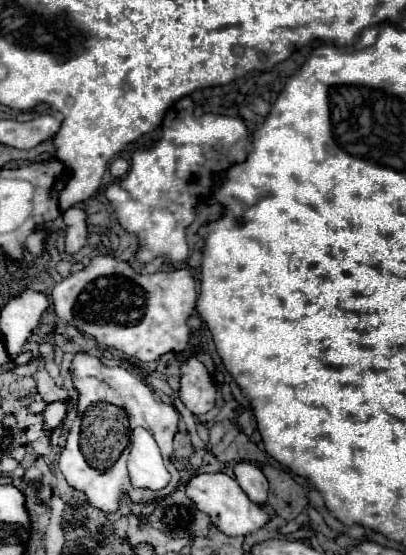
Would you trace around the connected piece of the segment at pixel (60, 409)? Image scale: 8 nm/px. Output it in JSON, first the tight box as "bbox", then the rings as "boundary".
{"bbox":[41,401,67,431],"boundary":[[[55,401],[55,403],[49,403],[47,407],[45,407],[45,411],[41,413],[43,415],[43,429],[45,431],[53,431],[55,427],[59,427],[61,425],[61,421],[63,421],[63,417],[65,417],[65,413],[67,413],[67,403],[63,401]]]}

